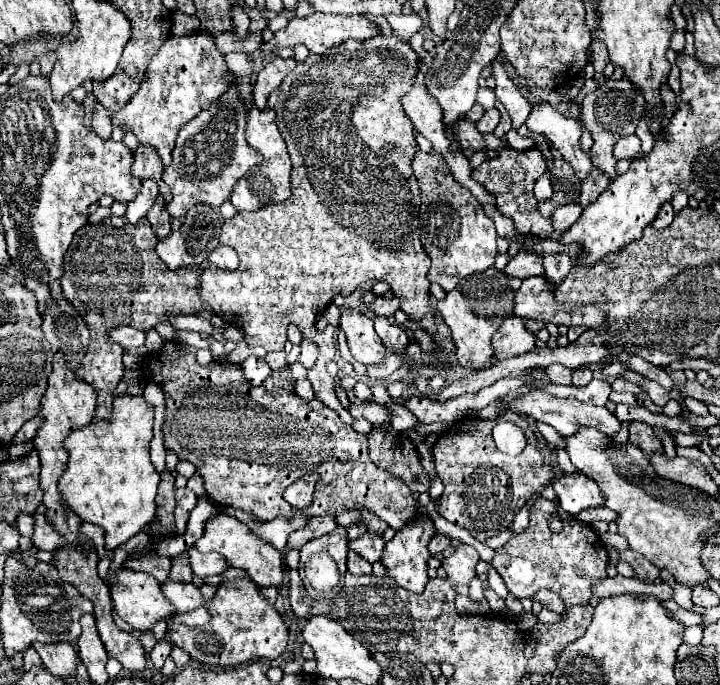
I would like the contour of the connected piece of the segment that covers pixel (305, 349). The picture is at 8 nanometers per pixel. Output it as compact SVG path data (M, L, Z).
M302 338L302 352L298 356L298 362L302 362L306 368L312 368L316 358L318 358L318 352L320 352L320 348L318 348L316 342L312 342L308 338Z

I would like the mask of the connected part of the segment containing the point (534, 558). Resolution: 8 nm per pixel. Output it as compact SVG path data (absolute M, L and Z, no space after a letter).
M536 498L530 504L530 524L520 534L512 536L506 546L496 550L494 560L490 562L502 580L506 582L508 590L518 598L532 598L540 590L552 590L556 592L566 608L588 604L592 592L590 584L596 578L606 576L608 566L608 550L600 536L592 530L590 524L580 522L576 518L564 520L560 532L550 530L550 518L558 514L558 502Z

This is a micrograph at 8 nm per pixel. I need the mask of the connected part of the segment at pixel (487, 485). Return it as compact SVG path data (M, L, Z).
M464 418L446 428L432 450L436 472L444 482L440 516L466 528L480 542L510 528L518 510L554 478L550 464L536 448L536 440L528 440L522 456L502 454L492 438L494 424L496 420Z

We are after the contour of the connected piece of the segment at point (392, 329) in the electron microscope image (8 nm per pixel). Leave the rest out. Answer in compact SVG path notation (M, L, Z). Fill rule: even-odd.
M374 316L374 328L376 328L378 336L382 338L384 346L394 348L394 350L398 350L398 352L404 352L404 348L406 348L406 344L408 344L408 336L406 336L406 332L404 332L400 326L392 324L392 322L390 322L388 318L384 318L384 316Z

